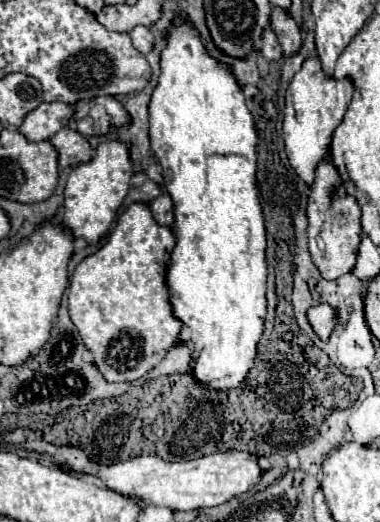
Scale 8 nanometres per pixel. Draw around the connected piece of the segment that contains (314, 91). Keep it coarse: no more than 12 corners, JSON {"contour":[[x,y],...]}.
{"contour":[[307,58],[285,94],[289,164],[311,186],[351,102]]}

